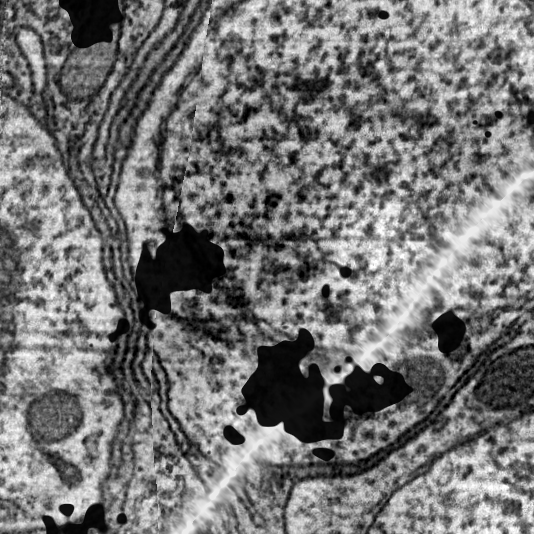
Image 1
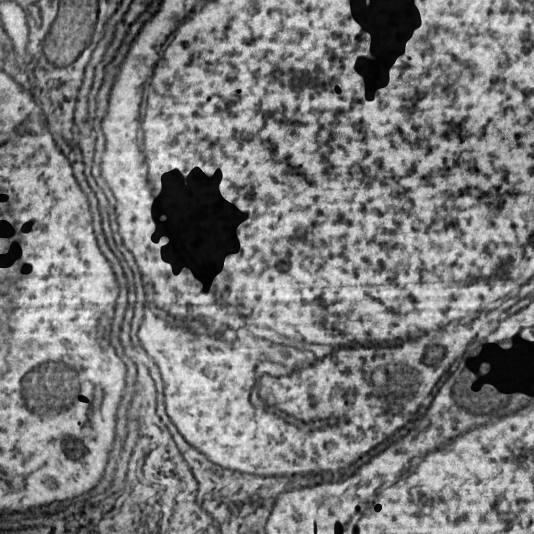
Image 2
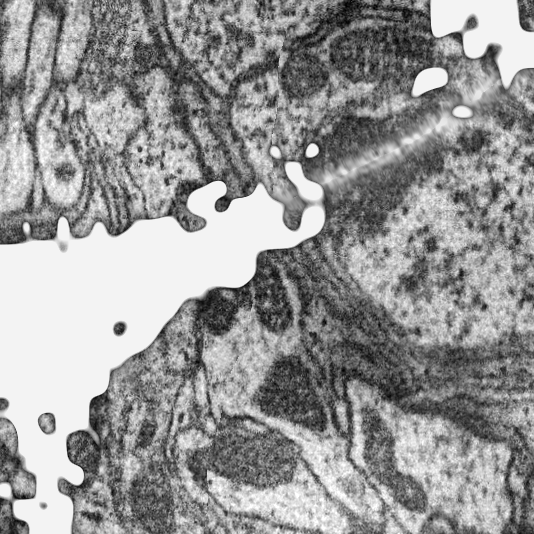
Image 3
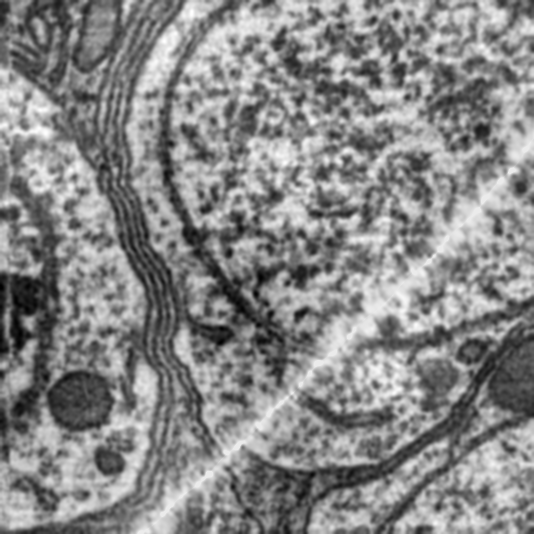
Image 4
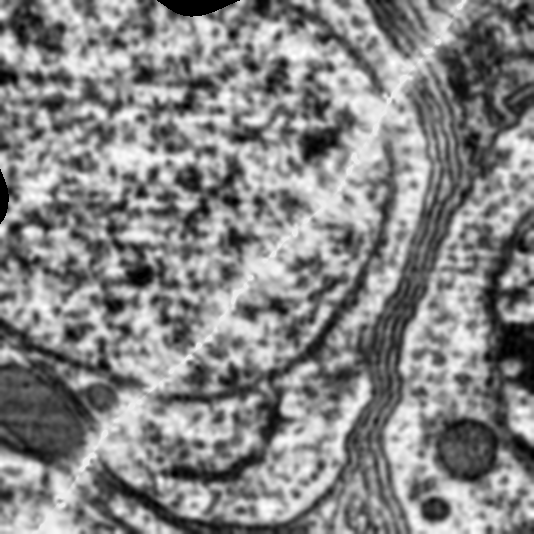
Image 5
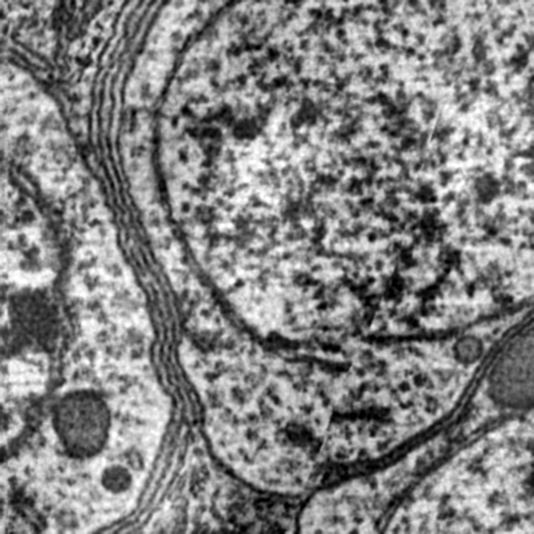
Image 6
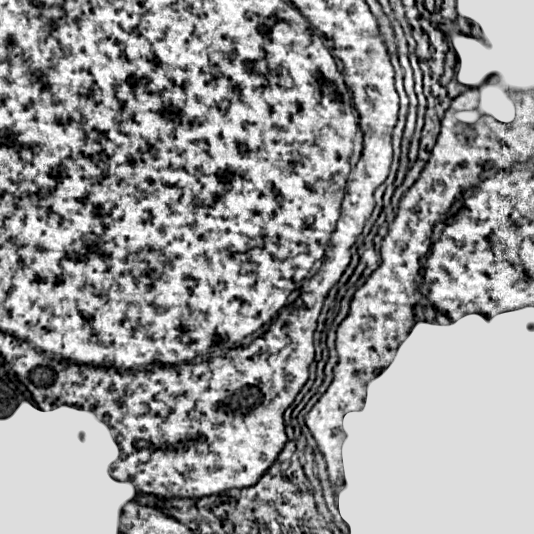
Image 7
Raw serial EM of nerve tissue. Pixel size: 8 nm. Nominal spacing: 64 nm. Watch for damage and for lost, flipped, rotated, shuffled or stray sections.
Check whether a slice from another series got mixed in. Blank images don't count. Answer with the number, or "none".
3

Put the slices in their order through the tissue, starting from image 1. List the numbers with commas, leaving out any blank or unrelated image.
1, 2, 4, 5, 6, 7

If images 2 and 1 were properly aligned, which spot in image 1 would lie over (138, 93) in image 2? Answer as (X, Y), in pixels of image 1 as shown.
(153, 127)

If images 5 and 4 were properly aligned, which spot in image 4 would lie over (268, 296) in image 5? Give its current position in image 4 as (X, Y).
(280, 255)

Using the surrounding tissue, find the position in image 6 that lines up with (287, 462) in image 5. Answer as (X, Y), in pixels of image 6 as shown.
(260, 429)

